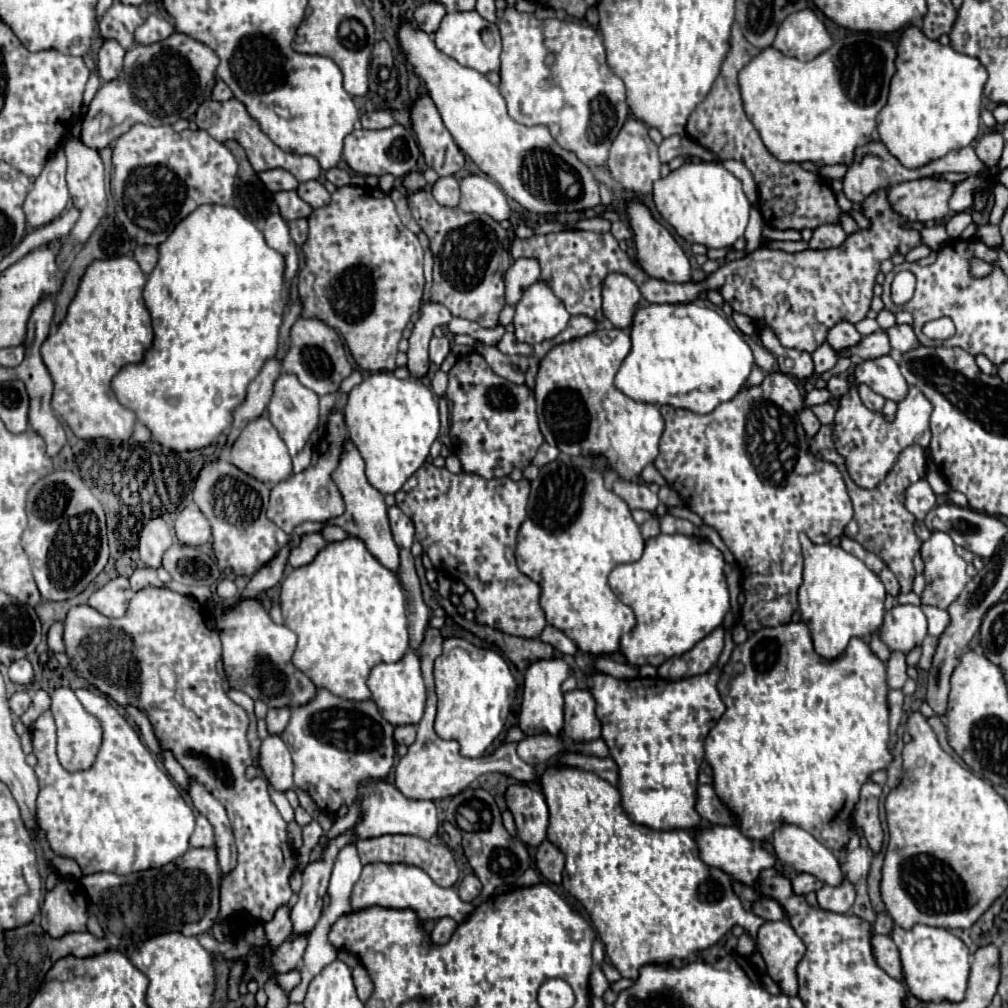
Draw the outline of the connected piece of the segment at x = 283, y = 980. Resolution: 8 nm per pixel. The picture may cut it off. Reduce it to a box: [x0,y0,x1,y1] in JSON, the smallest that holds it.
[275,969,301,995]

